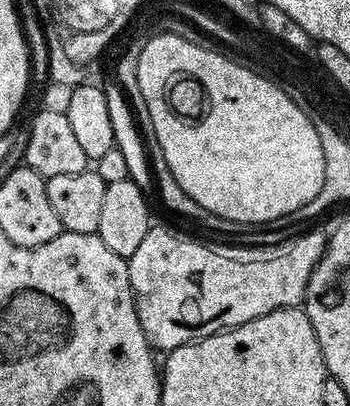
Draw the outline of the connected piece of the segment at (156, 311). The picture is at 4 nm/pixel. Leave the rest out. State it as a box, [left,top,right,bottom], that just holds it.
[127,224,326,352]

